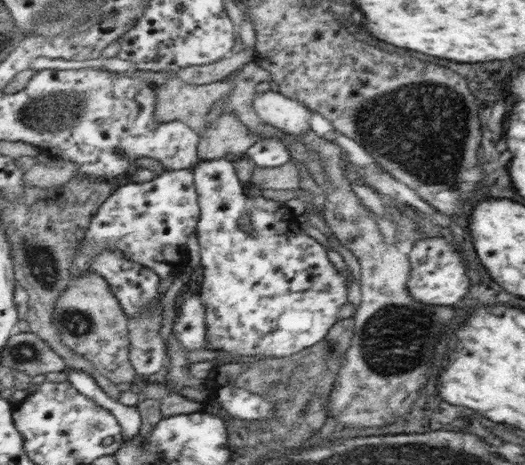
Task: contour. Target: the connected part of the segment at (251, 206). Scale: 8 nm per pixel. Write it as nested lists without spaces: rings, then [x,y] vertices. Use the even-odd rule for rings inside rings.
[[[223,157],[223,158],[219,158],[219,159],[217,159],[217,160],[202,160],[202,161],[201,161],[201,163],[197,163],[197,167],[195,167],[195,168],[194,168],[194,169],[193,169],[193,175],[194,175],[194,180],[195,180],[195,189],[196,189],[196,190],[197,190],[197,194],[199,194],[199,199],[197,199],[197,202],[199,202],[199,207],[200,207],[200,213],[199,213],[199,214],[198,214],[198,218],[199,218],[199,223],[197,223],[197,227],[196,227],[196,238],[197,238],[197,239],[198,239],[198,241],[199,241],[199,244],[200,244],[200,262],[201,262],[201,266],[200,266],[200,268],[199,268],[199,269],[200,269],[200,270],[201,270],[201,273],[202,273],[202,275],[203,275],[203,279],[202,279],[202,282],[201,282],[201,285],[199,285],[199,288],[198,288],[198,291],[199,291],[199,295],[200,295],[200,296],[201,296],[201,299],[203,299],[203,300],[204,300],[204,304],[205,304],[205,306],[207,306],[207,307],[208,307],[208,311],[207,311],[207,322],[206,322],[206,323],[205,323],[205,324],[207,324],[207,335],[208,335],[208,339],[209,339],[209,340],[211,340],[211,349],[213,349],[213,350],[215,350],[215,349],[218,349],[218,350],[220,350],[220,349],[222,349],[222,350],[225,350],[225,351],[230,351],[230,352],[232,352],[232,353],[235,353],[235,354],[237,354],[237,355],[246,355],[246,356],[251,356],[251,355],[260,355],[260,357],[279,357],[279,356],[281,356],[281,357],[285,357],[285,356],[289,356],[289,355],[293,355],[293,354],[294,354],[294,353],[299,353],[299,351],[301,351],[301,350],[303,350],[303,349],[305,349],[305,348],[307,348],[307,347],[310,347],[310,348],[313,348],[313,345],[315,345],[315,344],[316,344],[316,343],[317,343],[317,342],[319,342],[319,341],[321,341],[321,340],[322,340],[322,339],[323,339],[323,337],[325,337],[325,335],[327,335],[327,332],[328,332],[328,331],[329,331],[329,329],[331,329],[331,325],[333,325],[333,323],[335,323],[335,321],[337,321],[337,311],[339,311],[339,307],[341,307],[341,305],[345,305],[345,303],[347,303],[347,294],[349,294],[349,281],[347,281],[347,277],[345,277],[345,275],[343,275],[343,273],[341,273],[341,271],[339,271],[339,269],[337,269],[337,267],[335,267],[335,265],[333,265],[333,263],[331,263],[331,260],[330,260],[330,259],[327,259],[327,253],[325,253],[325,249],[323,249],[323,245],[319,245],[319,243],[317,243],[317,241],[315,241],[315,239],[314,239],[314,238],[313,238],[313,239],[311,239],[311,237],[309,237],[309,235],[305,235],[305,233],[303,233],[303,231],[301,231],[301,227],[299,227],[299,223],[297,223],[297,216],[298,216],[298,212],[297,212],[297,211],[289,211],[289,204],[287,204],[287,205],[281,205],[281,202],[280,202],[280,201],[275,201],[275,200],[273,200],[273,199],[271,199],[271,200],[269,200],[269,199],[265,199],[265,198],[264,198],[264,197],[259,197],[259,198],[250,198],[250,197],[249,197],[249,192],[250,192],[250,190],[249,190],[249,189],[247,189],[247,183],[245,183],[245,182],[241,182],[241,175],[237,175],[237,174],[235,174],[235,168],[233,168],[233,164],[232,164],[232,162],[231,162],[231,161],[229,161],[229,159],[226,159],[226,158],[225,158],[225,157]],[[247,216],[249,216],[249,218],[253,218],[253,230],[254,230],[254,231],[253,231],[253,233],[247,233],[247,232],[245,232],[245,231],[244,231],[244,230],[245,230],[245,223],[244,223],[244,219],[245,219],[245,217],[247,217]]]

